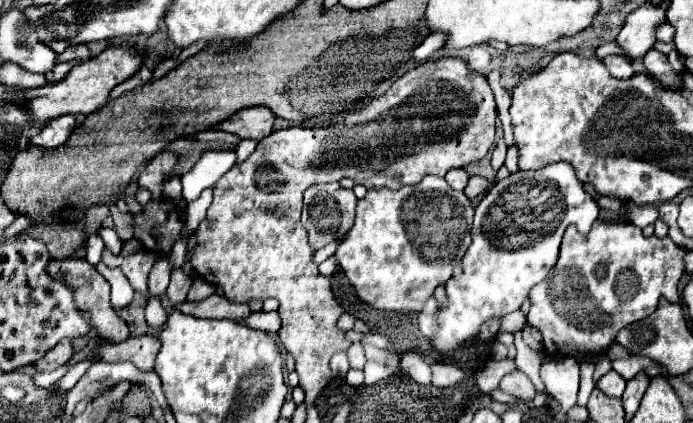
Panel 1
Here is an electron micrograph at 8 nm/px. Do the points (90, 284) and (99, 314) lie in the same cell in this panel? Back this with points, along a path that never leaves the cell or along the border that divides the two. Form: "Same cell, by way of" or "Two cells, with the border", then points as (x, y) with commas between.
Same cell, by way of (90, 300)

